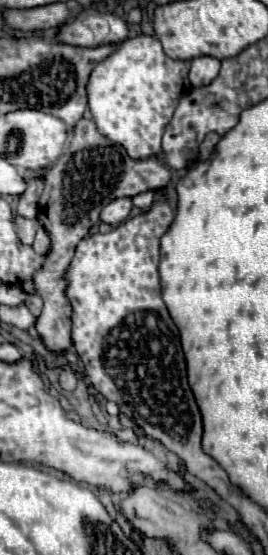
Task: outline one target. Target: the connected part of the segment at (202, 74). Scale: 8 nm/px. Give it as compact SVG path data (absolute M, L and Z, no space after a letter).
M200 56L192 60L192 68L190 68L190 84L192 86L208 86L220 70L220 60L212 58L212 56Z

